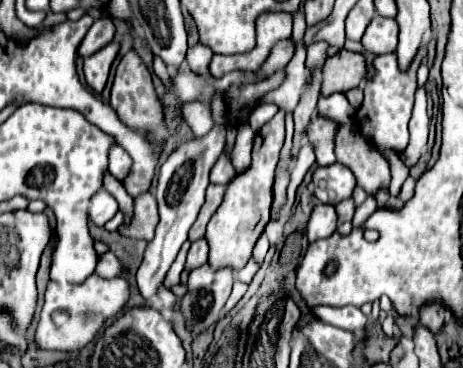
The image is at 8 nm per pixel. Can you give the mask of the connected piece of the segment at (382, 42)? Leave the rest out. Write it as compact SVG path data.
M374 16L362 36L362 46L366 48L366 52L372 52L372 54L394 52L398 46L396 20L384 18L384 16Z

